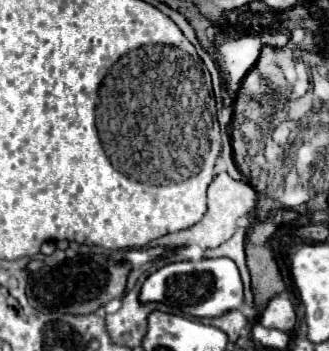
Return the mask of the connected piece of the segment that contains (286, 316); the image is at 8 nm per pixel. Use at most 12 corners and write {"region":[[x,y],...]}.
{"region":[[287,294],[269,300],[259,316],[267,328],[291,332],[297,316]]}

